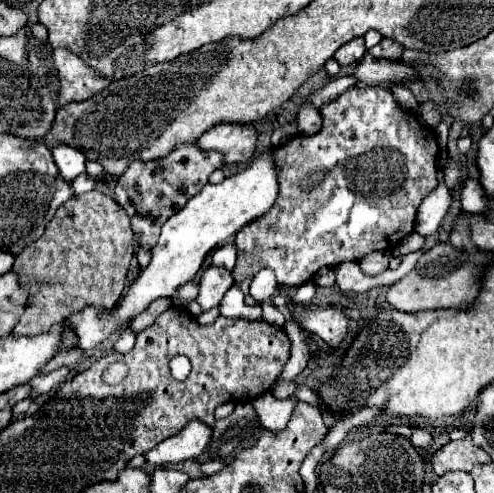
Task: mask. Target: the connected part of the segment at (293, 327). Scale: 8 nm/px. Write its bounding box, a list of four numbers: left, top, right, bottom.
[276,320,310,384]

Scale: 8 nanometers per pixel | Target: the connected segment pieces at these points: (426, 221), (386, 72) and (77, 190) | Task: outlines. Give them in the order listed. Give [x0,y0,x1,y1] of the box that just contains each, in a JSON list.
[[414,184,454,236],[352,54,410,86],[72,172,94,196]]

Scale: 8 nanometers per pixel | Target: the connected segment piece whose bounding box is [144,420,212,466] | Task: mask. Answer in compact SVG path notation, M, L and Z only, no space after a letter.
M190 420L190 424L186 424L186 428L178 432L178 436L170 436L148 454L144 454L146 462L152 466L162 466L198 458L206 448L210 436L212 428L208 424L204 424L202 420Z

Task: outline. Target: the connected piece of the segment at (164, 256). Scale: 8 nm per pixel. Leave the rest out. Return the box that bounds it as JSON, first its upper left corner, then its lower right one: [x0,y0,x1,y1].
[70,150,278,350]

